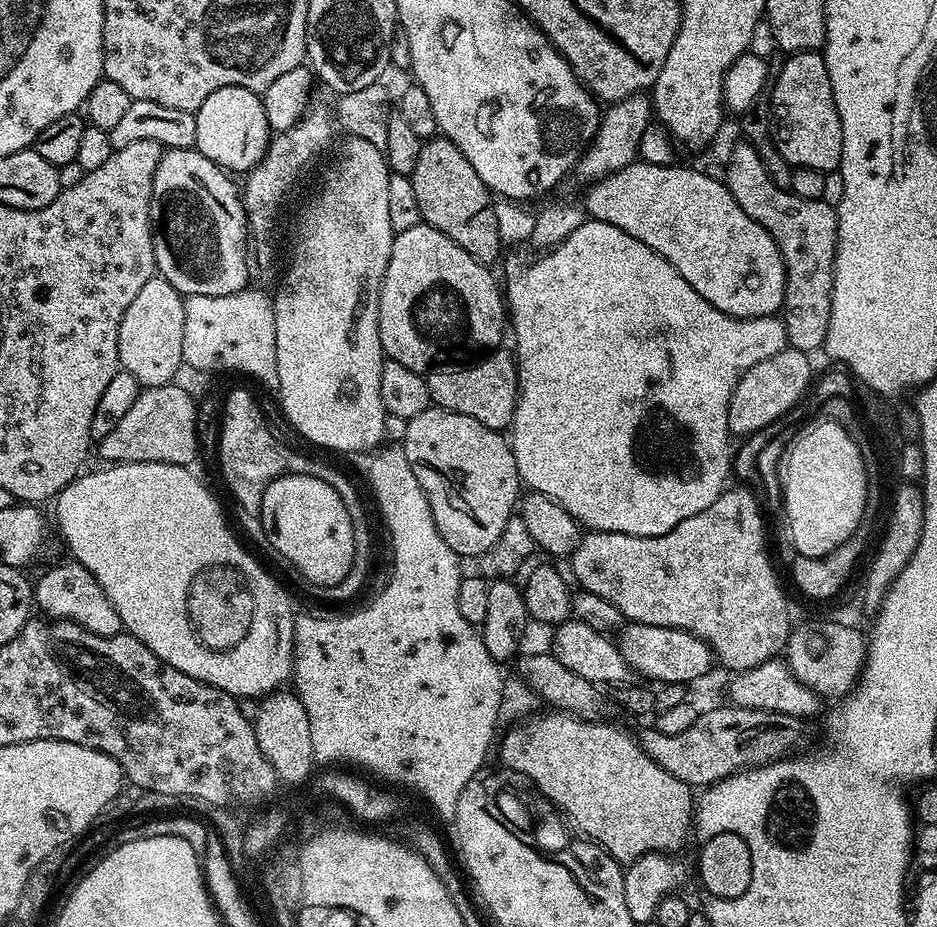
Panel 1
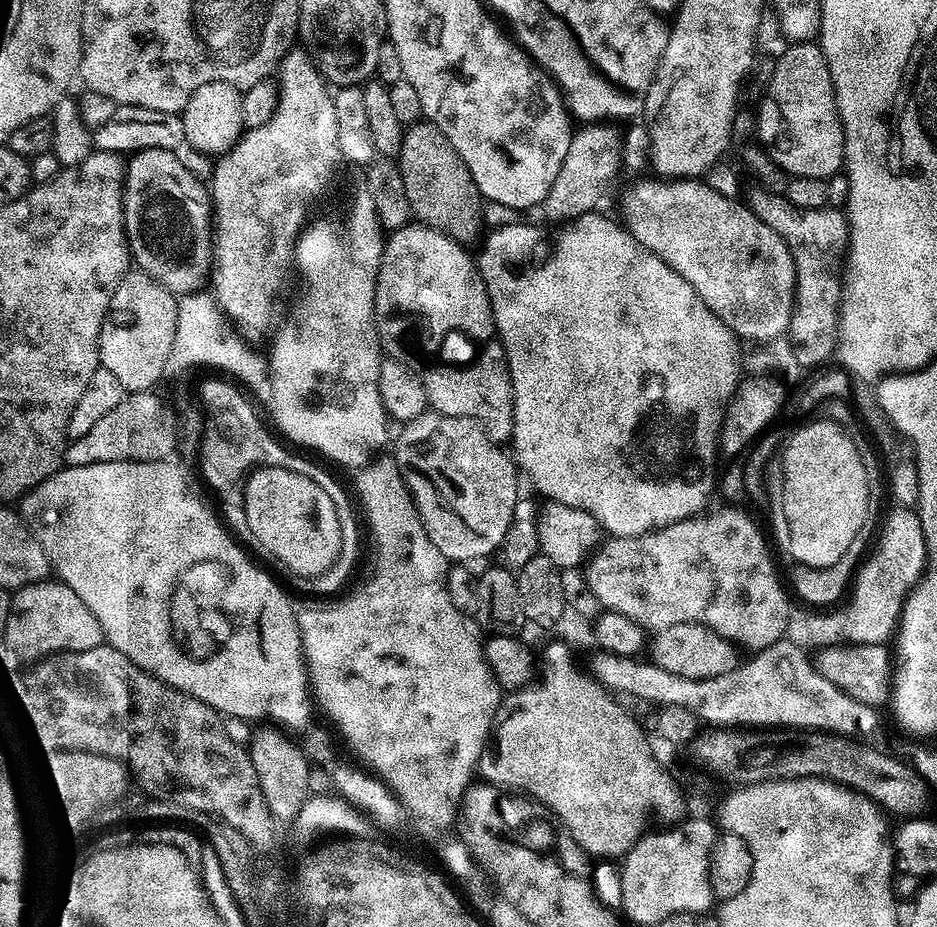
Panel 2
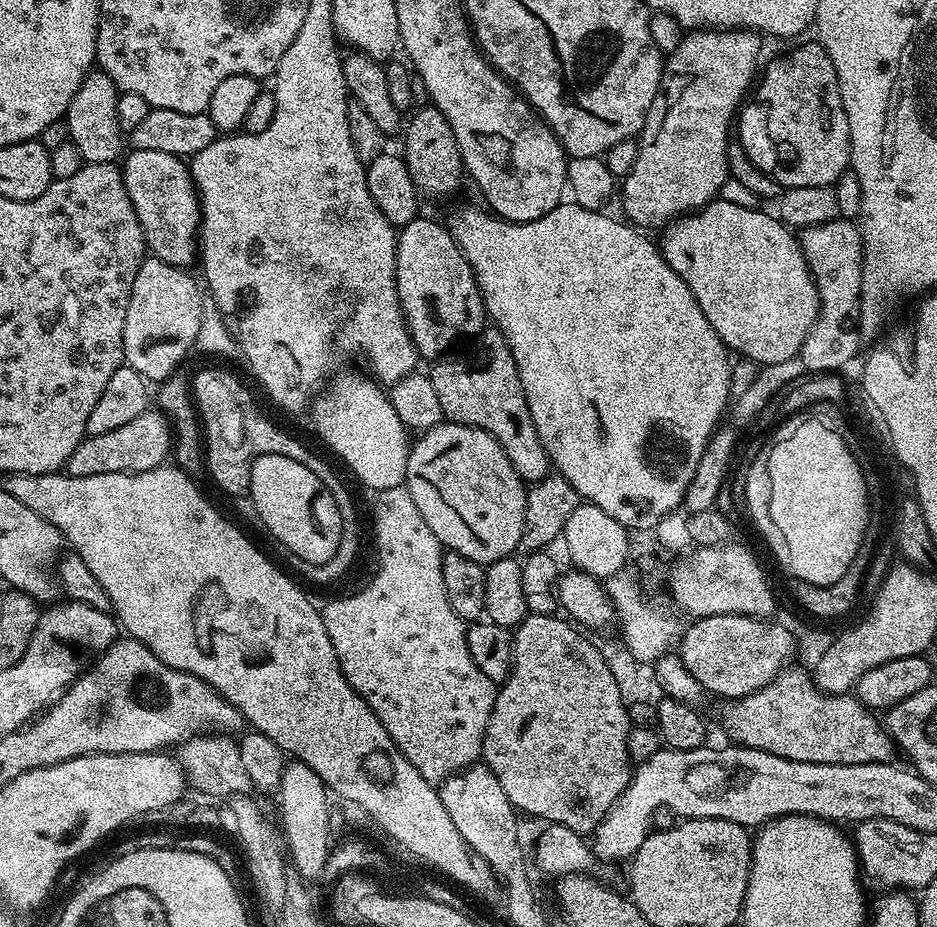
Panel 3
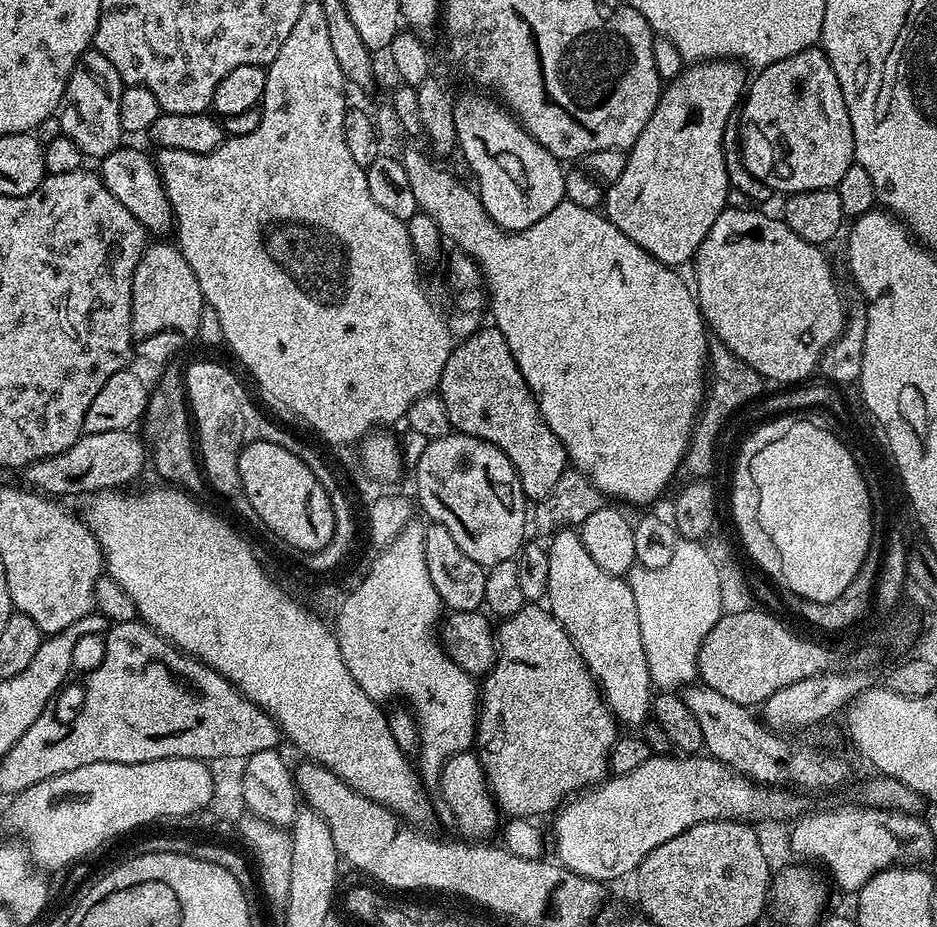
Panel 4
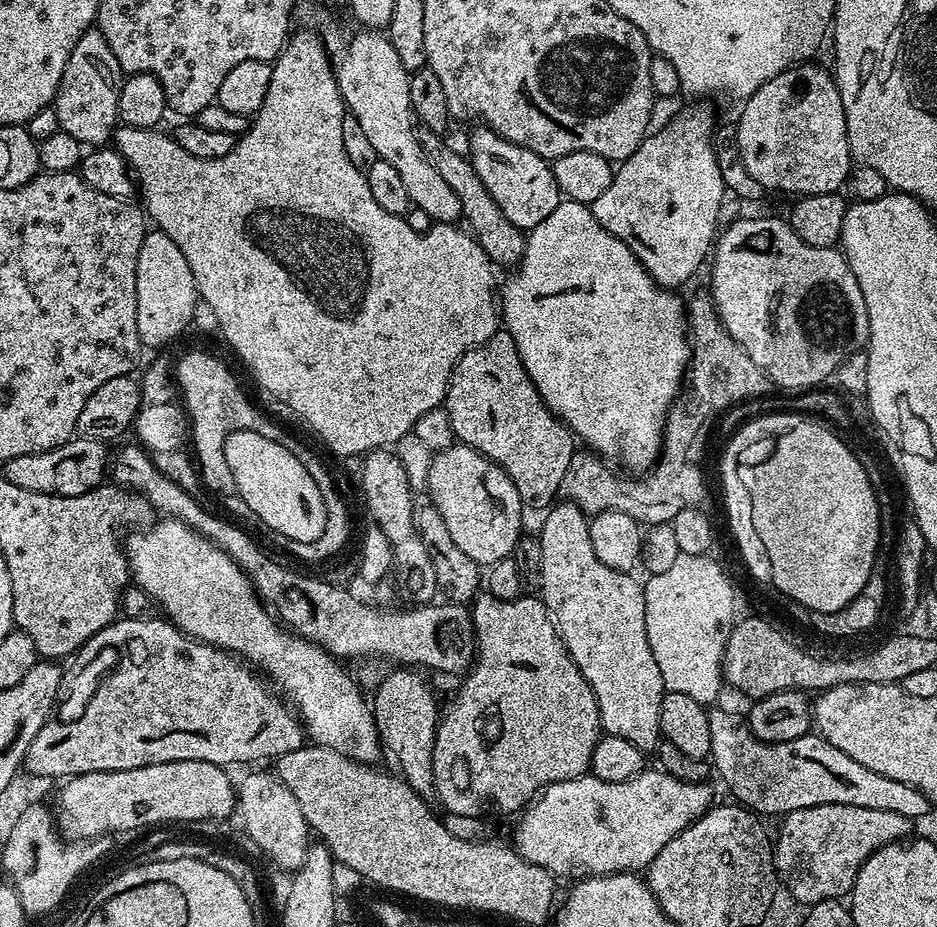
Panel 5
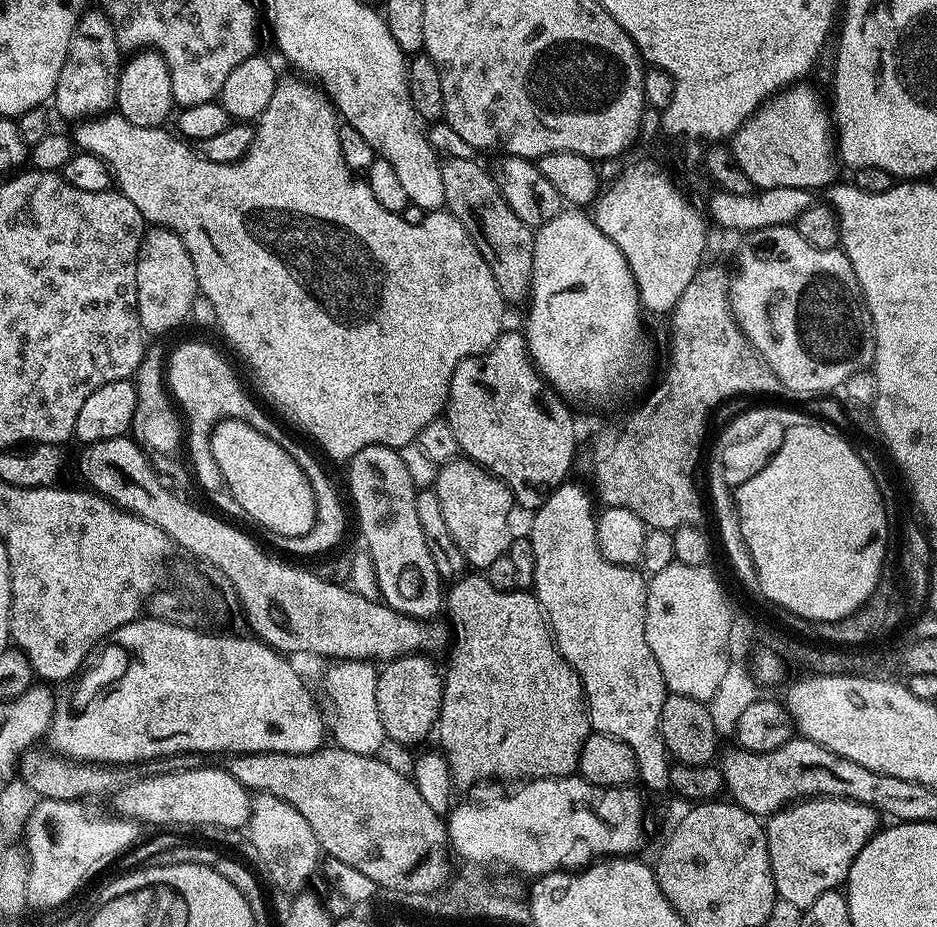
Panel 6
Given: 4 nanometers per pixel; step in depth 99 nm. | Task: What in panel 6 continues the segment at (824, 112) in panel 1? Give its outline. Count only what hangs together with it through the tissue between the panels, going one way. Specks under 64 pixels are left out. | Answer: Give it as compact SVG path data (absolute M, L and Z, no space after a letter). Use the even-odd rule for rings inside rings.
M793 86L785 89L783 92L774 96L772 100L765 103L762 107L758 108L755 114L752 115L748 121L741 126L733 136L730 137L730 147L734 158L736 159L736 165L742 170L742 174L746 174L746 178L750 178L750 182L757 189L763 190L766 188L787 188L789 190L795 190L795 188L821 188L821 190L827 189L829 185L837 179L836 176L836 164L838 165L837 157L834 155L834 148L832 152L832 140L834 141L834 132L830 127L830 116L823 112L823 104L819 98L816 97L817 89L812 88L800 88L804 86Z

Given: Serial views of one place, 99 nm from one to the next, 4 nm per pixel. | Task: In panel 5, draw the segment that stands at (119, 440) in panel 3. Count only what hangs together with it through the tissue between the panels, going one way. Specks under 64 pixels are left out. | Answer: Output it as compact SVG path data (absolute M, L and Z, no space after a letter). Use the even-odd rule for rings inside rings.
M73 438L62 446L45 452L22 454L18 458L3 461L2 475L6 482L18 486L18 490L34 490L34 494L50 494L62 498L81 496L105 483L110 468L109 445L102 440Z

